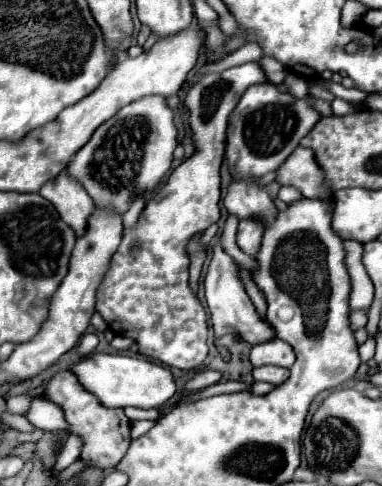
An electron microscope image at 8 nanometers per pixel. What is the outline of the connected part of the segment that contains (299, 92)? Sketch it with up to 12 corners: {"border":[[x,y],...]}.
{"border":[[289,72],[283,84],[297,98],[305,98],[308,85],[305,78]]}

